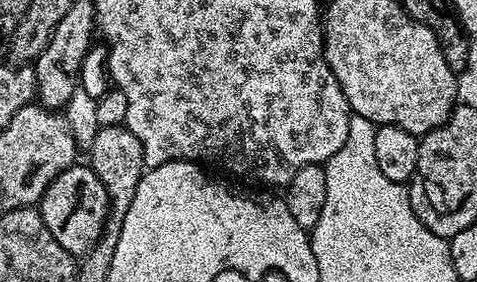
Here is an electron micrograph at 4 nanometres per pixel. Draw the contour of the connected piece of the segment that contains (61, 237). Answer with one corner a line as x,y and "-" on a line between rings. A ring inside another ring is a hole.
76,164
61,172
49,184
43,197
37,203
41,220
45,220
45,228
53,232
53,240
65,248
65,252
82,256
97,244
101,232
105,228
109,196
105,192
105,184
97,180
97,172
93,172
90,165

